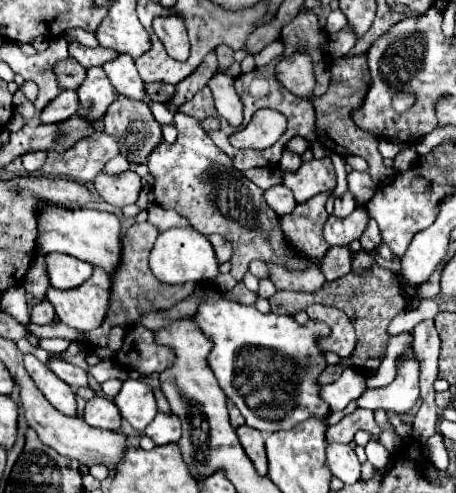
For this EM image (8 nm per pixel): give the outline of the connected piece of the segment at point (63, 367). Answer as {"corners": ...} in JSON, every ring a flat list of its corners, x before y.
{"corners":[[55,360,49,364,49,368,63,380,67,382,69,386,89,386,87,382,87,372,79,366,73,366,69,362,63,362,63,360]]}

